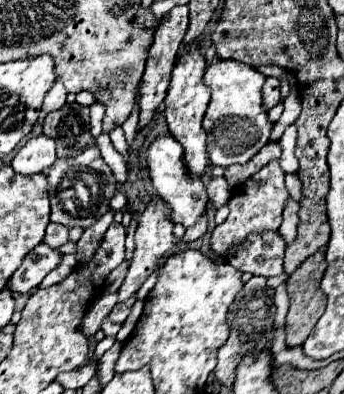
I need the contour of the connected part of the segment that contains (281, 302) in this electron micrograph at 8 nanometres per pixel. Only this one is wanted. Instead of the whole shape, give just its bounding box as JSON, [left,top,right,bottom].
[274,281,289,326]

